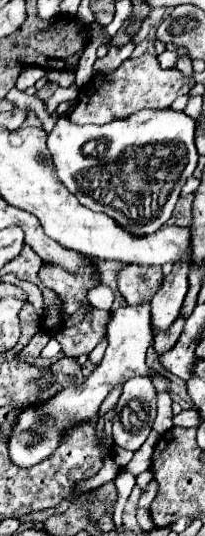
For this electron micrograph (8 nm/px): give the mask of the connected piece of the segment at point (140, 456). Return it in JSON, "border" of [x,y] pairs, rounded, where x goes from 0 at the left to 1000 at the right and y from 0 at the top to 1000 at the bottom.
{"border":[[[737,804],[727,815],[717,815],[717,823],[698,826],[698,834],[659,845],[659,853],[649,853],[590,879],[600,879],[600,882],[649,882],[659,890],[668,890],[678,882],[717,879],[727,868],[737,868],[737,845],[746,845],[746,834],[756,834],[766,819],[776,819],[776,808],[766,808],[766,804]]]}

